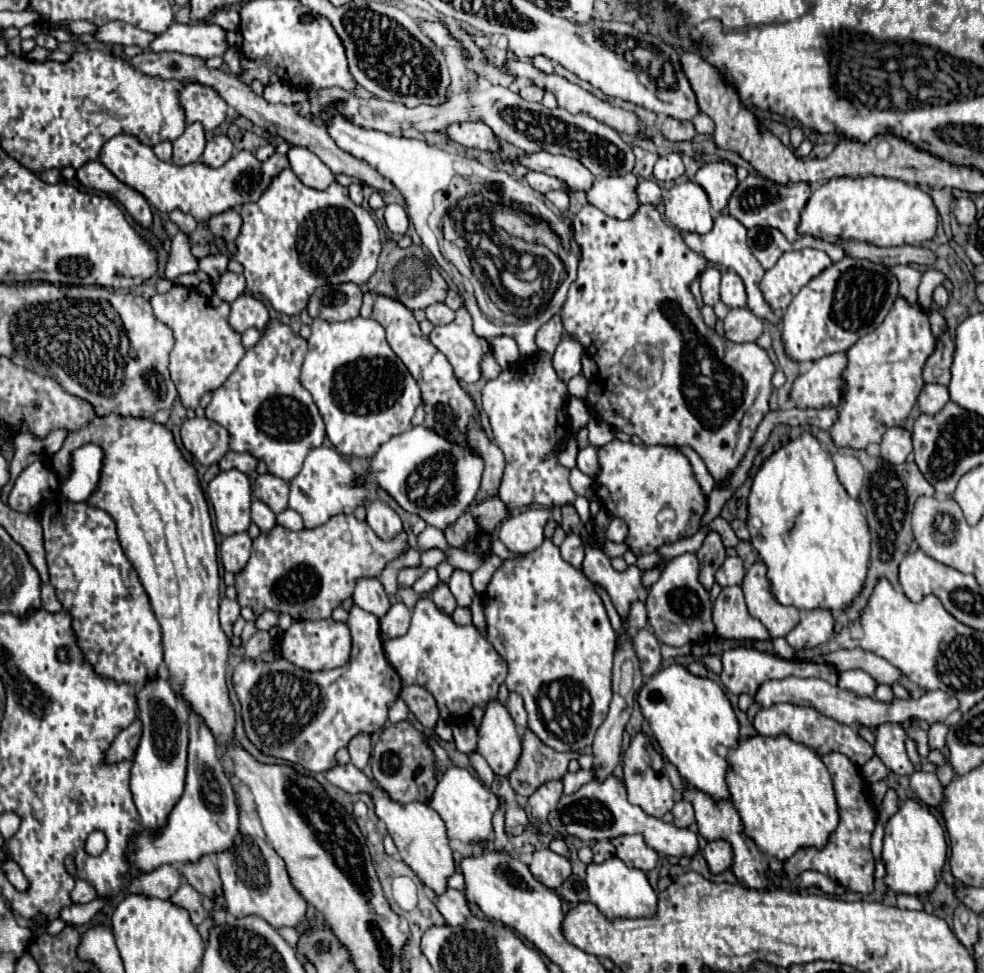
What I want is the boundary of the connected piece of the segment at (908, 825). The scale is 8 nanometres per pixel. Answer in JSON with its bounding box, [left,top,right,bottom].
[882,800,946,896]

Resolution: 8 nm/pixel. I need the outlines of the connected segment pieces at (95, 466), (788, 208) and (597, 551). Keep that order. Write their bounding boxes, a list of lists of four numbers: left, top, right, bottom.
[[60,444,104,502],[728,174,812,242],[582,538,648,620]]

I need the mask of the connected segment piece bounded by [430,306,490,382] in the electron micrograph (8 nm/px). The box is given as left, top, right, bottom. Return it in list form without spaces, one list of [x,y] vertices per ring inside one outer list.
[[[464,306],[456,312],[456,318],[450,324],[434,326],[430,340],[448,358],[454,376],[460,382],[480,380],[480,360],[490,348],[484,338],[474,334],[472,318]]]

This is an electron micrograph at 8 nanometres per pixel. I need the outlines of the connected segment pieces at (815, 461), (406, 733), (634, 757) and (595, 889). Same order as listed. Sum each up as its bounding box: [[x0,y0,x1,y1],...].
[[746,432,870,610],[370,722,438,804],[624,732,676,818],[586,858,658,918]]

